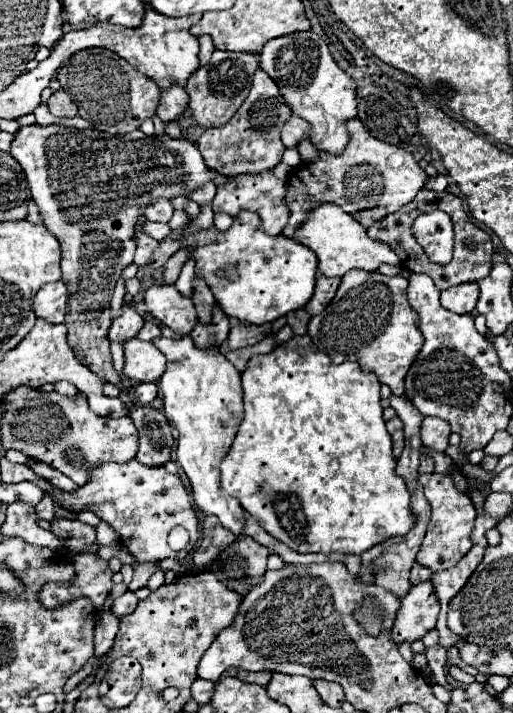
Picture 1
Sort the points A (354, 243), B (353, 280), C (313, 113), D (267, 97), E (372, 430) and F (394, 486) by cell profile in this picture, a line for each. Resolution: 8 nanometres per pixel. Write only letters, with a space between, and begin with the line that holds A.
A
B
C
D
E F

